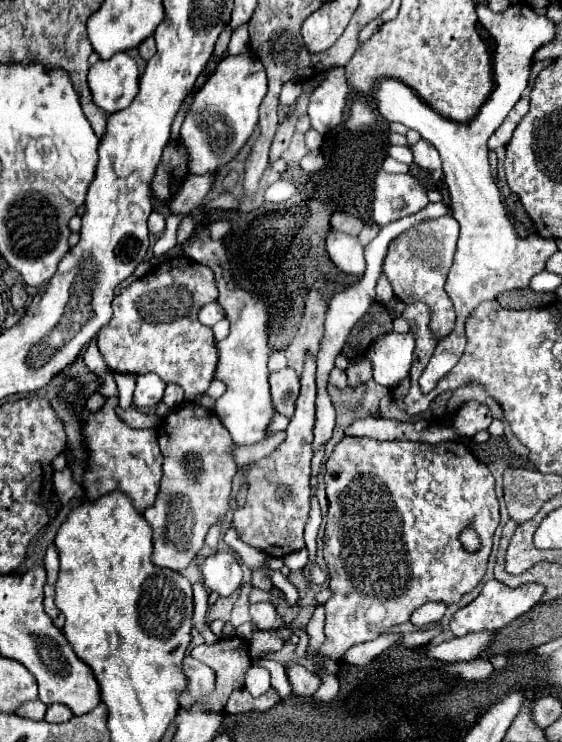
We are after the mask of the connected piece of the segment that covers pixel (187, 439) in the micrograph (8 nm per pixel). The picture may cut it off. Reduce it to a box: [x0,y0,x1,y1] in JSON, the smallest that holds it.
[144,402,236,572]

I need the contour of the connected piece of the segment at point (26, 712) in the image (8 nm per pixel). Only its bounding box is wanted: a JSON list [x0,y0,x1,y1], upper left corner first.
[16,700,46,720]

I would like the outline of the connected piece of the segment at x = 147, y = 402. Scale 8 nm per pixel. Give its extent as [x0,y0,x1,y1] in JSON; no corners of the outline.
[134,374,166,408]

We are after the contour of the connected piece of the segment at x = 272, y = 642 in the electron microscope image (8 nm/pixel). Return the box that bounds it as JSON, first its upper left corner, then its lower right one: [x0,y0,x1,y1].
[250,630,282,658]

